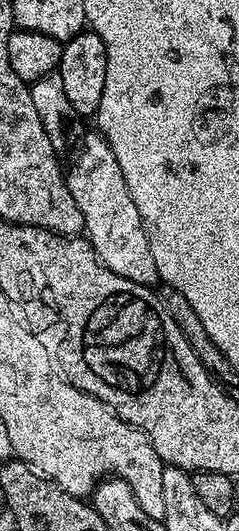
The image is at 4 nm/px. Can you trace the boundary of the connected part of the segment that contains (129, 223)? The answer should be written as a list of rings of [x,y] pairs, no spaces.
[[[92,129],[85,135],[73,164],[68,164],[65,171],[65,184],[79,205],[79,213],[83,213],[85,222],[84,234],[87,236],[93,252],[104,267],[111,273],[119,273],[119,277],[127,277],[127,281],[135,281],[144,287],[153,287],[158,282],[155,269],[155,256],[151,254],[151,241],[147,241],[147,233],[143,229],[143,221],[139,217],[139,209],[135,209],[135,201],[131,197],[131,189],[127,189],[127,181],[123,181],[123,169],[119,169],[119,161],[115,161],[115,153],[111,153],[111,145],[101,136],[100,130]]]

